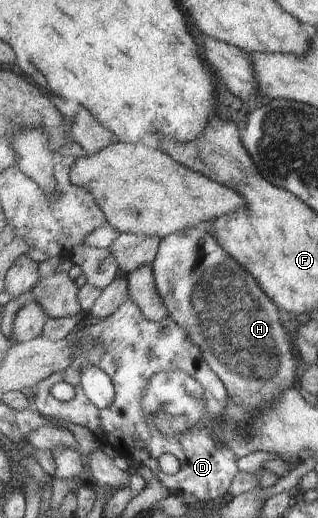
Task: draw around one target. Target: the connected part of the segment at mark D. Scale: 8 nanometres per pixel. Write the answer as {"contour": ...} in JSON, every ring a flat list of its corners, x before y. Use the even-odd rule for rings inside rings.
{"contour":[[130,296,111,317,78,333,77,340,80,341,78,355,81,355,84,362,79,365,71,364,68,370,57,372,38,384,34,389,32,409,52,421,63,419,88,427,97,443,108,444,119,455,145,464,157,474,160,482,168,487,171,493,187,491,188,494,193,493,194,497,199,497,201,502,213,502,219,501,230,491,233,478,240,472,237,457,229,448,215,442,209,427,203,426,207,416,221,416,225,413,228,389,218,373,207,363,199,346,195,345,190,335,173,318,167,316,158,322,150,320],[85,362,97,365,113,380,115,396,109,407,97,407,87,397,85,390,78,389,82,370,86,367],[59,381,67,382,74,389,78,389,71,401,60,401,51,395,49,389],[167,453,174,455,180,463,176,474,165,474,159,467,159,457]]}

